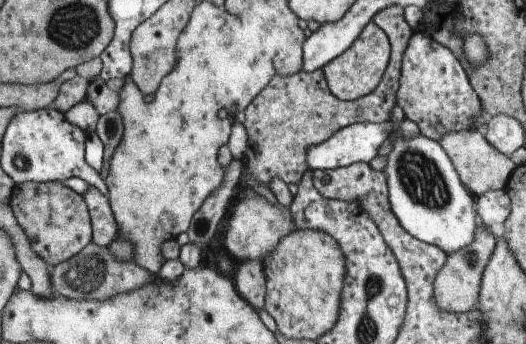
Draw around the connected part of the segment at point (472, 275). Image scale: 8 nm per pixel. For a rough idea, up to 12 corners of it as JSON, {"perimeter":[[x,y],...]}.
{"perimeter":[[478,220],[474,240],[448,253],[433,282],[436,306],[467,313],[497,239]]}

